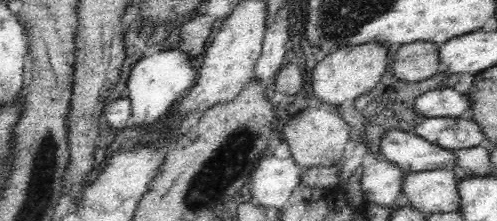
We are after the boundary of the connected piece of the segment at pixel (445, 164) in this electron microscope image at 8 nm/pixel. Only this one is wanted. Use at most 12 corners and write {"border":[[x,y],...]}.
{"border":[[401,129],[382,137],[386,160],[413,172],[453,170],[455,150]]}

